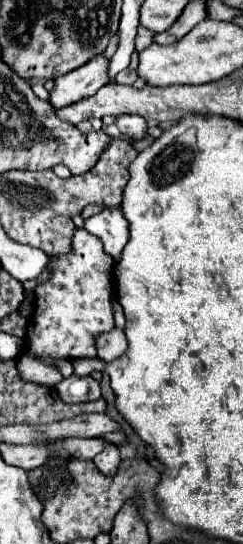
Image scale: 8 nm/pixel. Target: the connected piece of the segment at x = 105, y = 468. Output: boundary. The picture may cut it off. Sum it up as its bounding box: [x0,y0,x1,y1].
[94,442,120,474]

